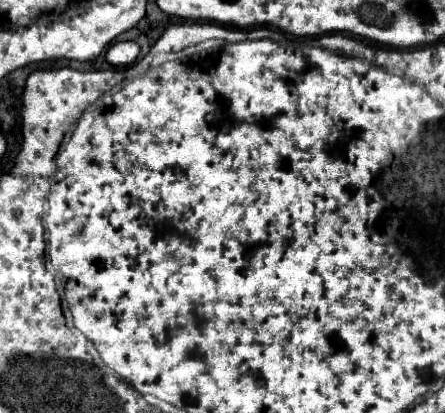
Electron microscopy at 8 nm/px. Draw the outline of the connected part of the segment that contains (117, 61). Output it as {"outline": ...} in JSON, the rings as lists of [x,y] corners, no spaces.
{"outline":[[[124,41],[124,43],[116,43],[106,53],[106,60],[115,67],[123,67],[134,63],[138,53],[140,53],[140,47],[134,41]]]}

